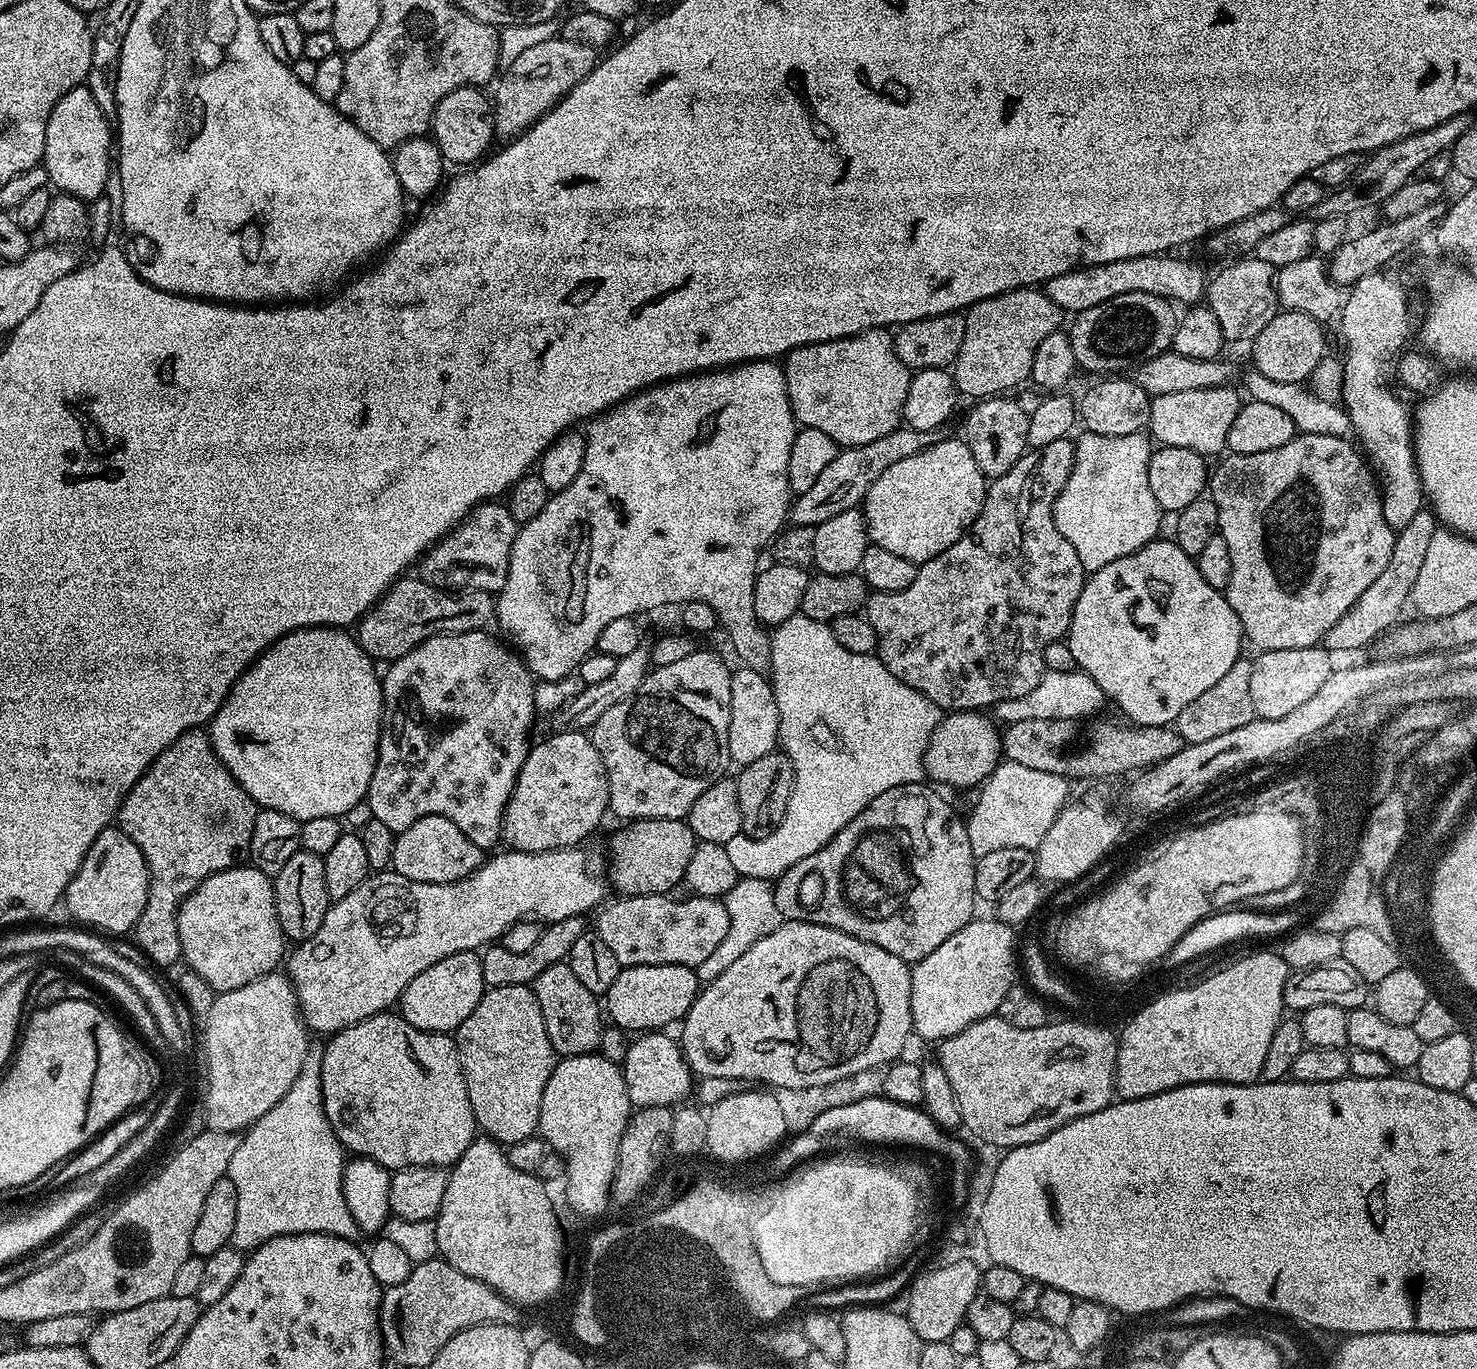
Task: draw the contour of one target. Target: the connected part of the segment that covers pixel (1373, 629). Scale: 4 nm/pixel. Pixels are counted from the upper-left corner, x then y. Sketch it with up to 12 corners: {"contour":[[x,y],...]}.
{"contour":[[1423,508],[1397,531],[1386,569],[1327,632],[1339,654],[1399,618],[1437,529]]}

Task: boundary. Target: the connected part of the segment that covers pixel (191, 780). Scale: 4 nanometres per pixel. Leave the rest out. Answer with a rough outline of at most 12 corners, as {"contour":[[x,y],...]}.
{"contour":[[203,727],[124,793],[136,944],[180,964],[176,912],[248,856],[258,805]]}

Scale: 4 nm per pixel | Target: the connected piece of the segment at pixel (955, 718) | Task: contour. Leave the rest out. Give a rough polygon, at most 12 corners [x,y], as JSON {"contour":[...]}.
{"contour":[[980,710],[948,712],[924,771],[959,790],[983,785],[1002,732]]}

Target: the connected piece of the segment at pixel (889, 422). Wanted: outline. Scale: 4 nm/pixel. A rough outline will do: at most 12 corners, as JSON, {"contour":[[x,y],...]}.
{"contour":[[867,328],[783,357],[805,428],[857,448],[901,427],[913,373]]}

